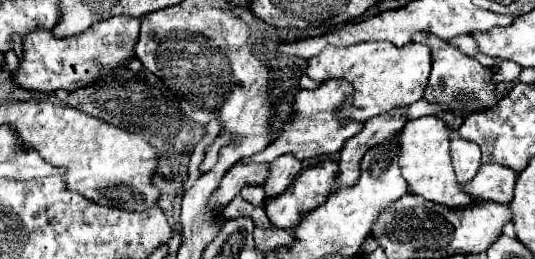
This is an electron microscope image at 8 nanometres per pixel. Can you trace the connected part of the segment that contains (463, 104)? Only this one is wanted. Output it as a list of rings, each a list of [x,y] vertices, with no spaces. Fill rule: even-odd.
[[[415,33],[411,37],[411,43],[423,43],[431,49],[431,75],[429,75],[429,85],[425,89],[425,99],[431,103],[437,103],[443,109],[453,111],[455,115],[469,115],[477,107],[493,107],[499,99],[495,97],[495,83],[491,81],[493,71],[485,69],[475,57],[469,57],[461,53],[459,49],[451,47],[447,41],[431,35],[431,33]]]

